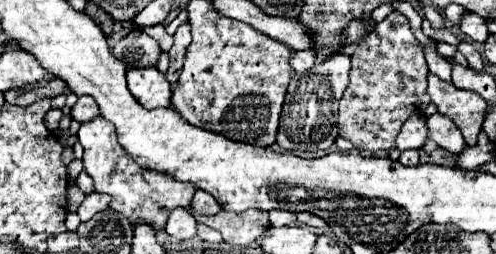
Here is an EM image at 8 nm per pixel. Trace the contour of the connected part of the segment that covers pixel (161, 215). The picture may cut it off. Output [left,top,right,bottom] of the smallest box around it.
[79,117,195,229]

